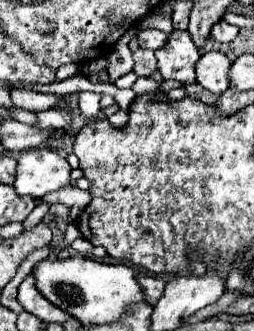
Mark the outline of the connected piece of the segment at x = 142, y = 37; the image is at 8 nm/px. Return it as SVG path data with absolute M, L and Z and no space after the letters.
M140 30L136 40L138 40L140 48L158 50L158 48L162 48L168 42L168 34L160 32L160 30Z

